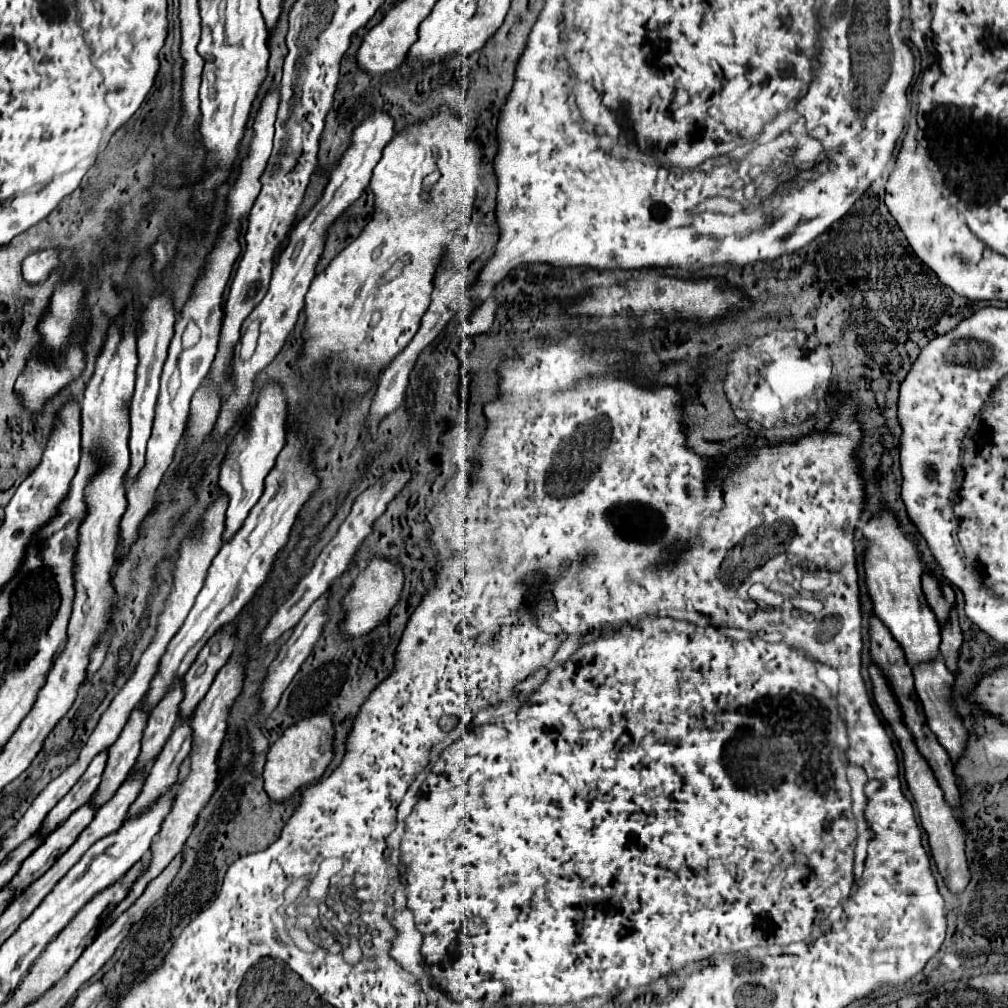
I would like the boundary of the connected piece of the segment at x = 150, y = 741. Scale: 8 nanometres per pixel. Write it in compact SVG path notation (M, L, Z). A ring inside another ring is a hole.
M179 681L179 685L175 685L175 689L171 689L171 693L167 693L167 697L163 697L163 701L159 701L159 705L155 705L155 709L151 711L147 729L143 733L141 755L133 769L139 769L139 765L147 765L159 755L167 737L177 725L179 701L183 701L183 681Z

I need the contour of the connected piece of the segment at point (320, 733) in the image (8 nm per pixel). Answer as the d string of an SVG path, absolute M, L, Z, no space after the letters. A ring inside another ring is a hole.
M315 713L285 729L285 733L271 745L267 753L263 777L265 777L265 793L269 795L269 799L283 803L291 799L303 785L317 781L325 773L327 765L333 759L331 733L333 733L331 713Z

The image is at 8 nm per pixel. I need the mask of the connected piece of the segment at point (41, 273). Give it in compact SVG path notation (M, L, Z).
M53 249L39 251L25 259L22 265L22 275L29 283L37 283L37 281L43 281L53 271L55 265L59 263L57 263Z

